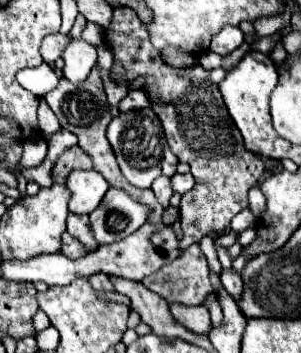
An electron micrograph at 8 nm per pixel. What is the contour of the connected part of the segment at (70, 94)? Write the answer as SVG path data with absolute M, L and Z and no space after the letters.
M99 64L93 66L93 72L89 74L89 78L81 84L71 84L71 82L59 82L51 92L47 92L45 96L45 102L49 104L49 108L55 112L55 116L59 118L59 124L73 132L77 138L79 138L79 146L93 158L93 164L95 164L95 170L101 172L105 176L105 180L113 186L119 186L123 190L127 190L127 194L131 194L135 200L141 200L145 202L149 208L151 208L151 214L149 214L149 222L151 224L163 224L161 222L161 212L163 208L159 208L155 202L155 194L151 194L151 190L139 190L135 186L131 186L119 166L117 166L117 160L115 160L115 154L111 150L111 144L107 142L107 136L105 136L105 130L107 130L107 124L111 122L111 114L109 114L109 104L107 104L107 96L105 96L105 90L103 82L101 82L101 74L99 73Z

